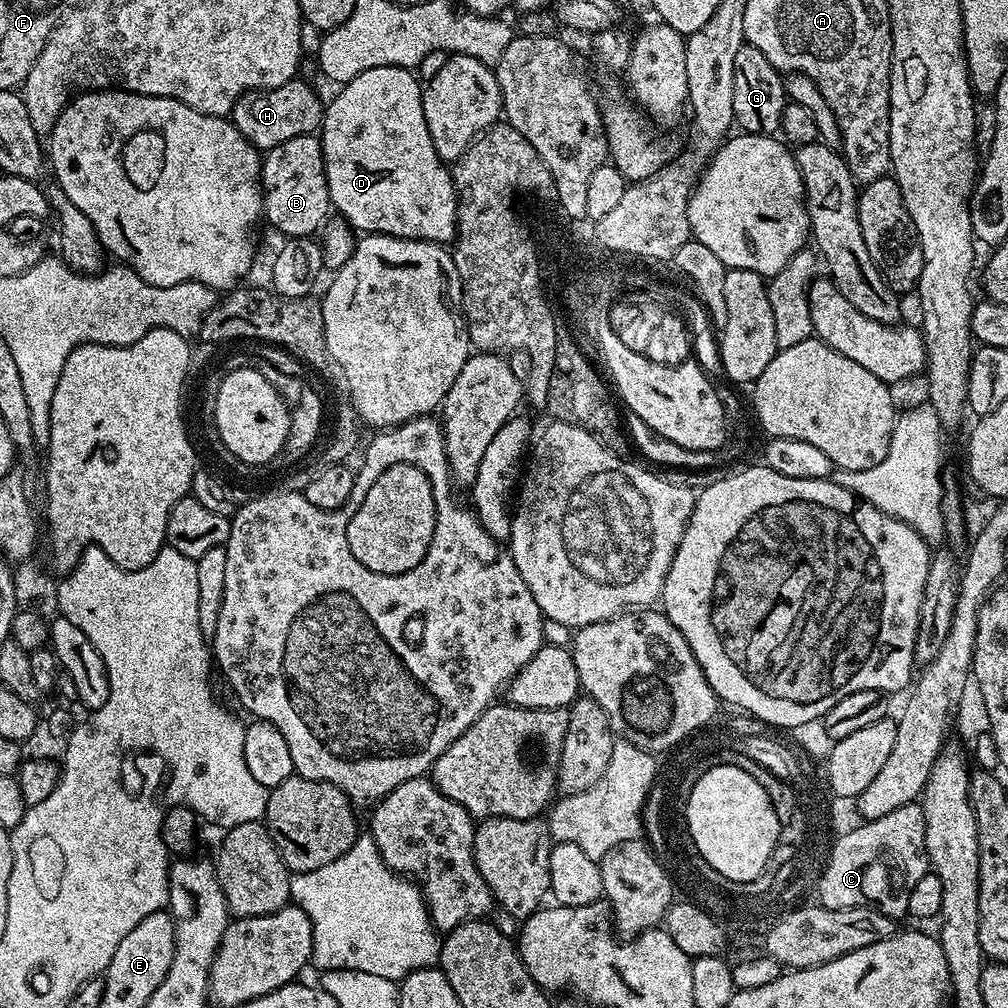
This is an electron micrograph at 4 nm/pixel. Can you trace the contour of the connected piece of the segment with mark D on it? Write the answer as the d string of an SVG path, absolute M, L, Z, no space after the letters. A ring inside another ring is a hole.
M378 66L374 70L366 70L358 74L348 84L339 89L340 92L332 101L327 101L324 118L320 122L318 135L322 154L324 155L324 173L328 183L328 203L336 208L349 226L360 234L377 236L397 236L407 240L431 240L433 244L447 245L456 239L456 188L452 184L452 173L449 165L441 160L438 150L434 150L434 142L430 138L430 130L426 126L426 114L422 110L422 84L409 69L398 66Z

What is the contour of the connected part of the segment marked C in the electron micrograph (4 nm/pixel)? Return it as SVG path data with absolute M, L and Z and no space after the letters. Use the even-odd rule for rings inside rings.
M919 803L898 806L898 810L890 810L890 814L882 814L882 818L874 818L857 823L857 828L849 827L845 837L833 845L833 852L819 873L820 900L826 908L873 908L893 918L908 916L910 890L914 890L918 878L930 871L928 851L926 850L926 826L924 811Z

